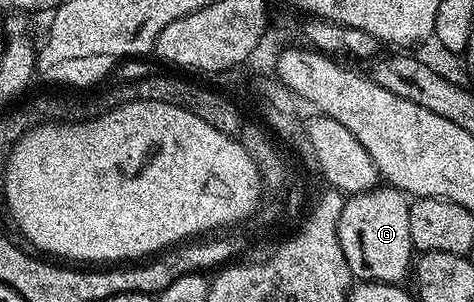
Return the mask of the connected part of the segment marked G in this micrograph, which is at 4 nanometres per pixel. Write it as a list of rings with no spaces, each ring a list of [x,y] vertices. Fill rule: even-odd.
[[[387,184],[377,185],[371,190],[362,192],[361,194],[351,195],[345,201],[344,207],[342,208],[342,216],[338,220],[338,240],[342,244],[342,252],[346,256],[346,264],[350,268],[353,279],[359,280],[361,282],[391,282],[393,284],[403,283],[404,277],[409,277],[410,271],[414,266],[414,247],[412,245],[412,240],[410,238],[410,212],[408,207],[410,205],[409,195],[405,194],[403,190],[396,189],[395,186],[389,186]]]

